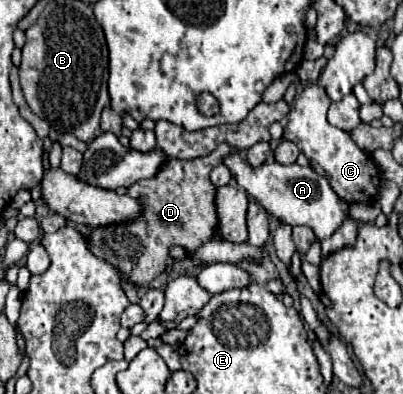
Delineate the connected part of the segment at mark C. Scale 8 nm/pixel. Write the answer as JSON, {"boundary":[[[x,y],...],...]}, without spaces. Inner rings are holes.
{"boundary":[[[305,85],[303,91],[297,93],[289,115],[281,121],[283,125],[283,139],[297,143],[303,155],[309,159],[313,171],[327,177],[333,191],[347,199],[349,203],[367,203],[377,199],[377,191],[381,185],[381,177],[377,165],[373,163],[371,155],[361,151],[355,141],[349,137],[347,131],[341,131],[327,121],[327,109],[331,99],[327,97],[321,85]]]}

